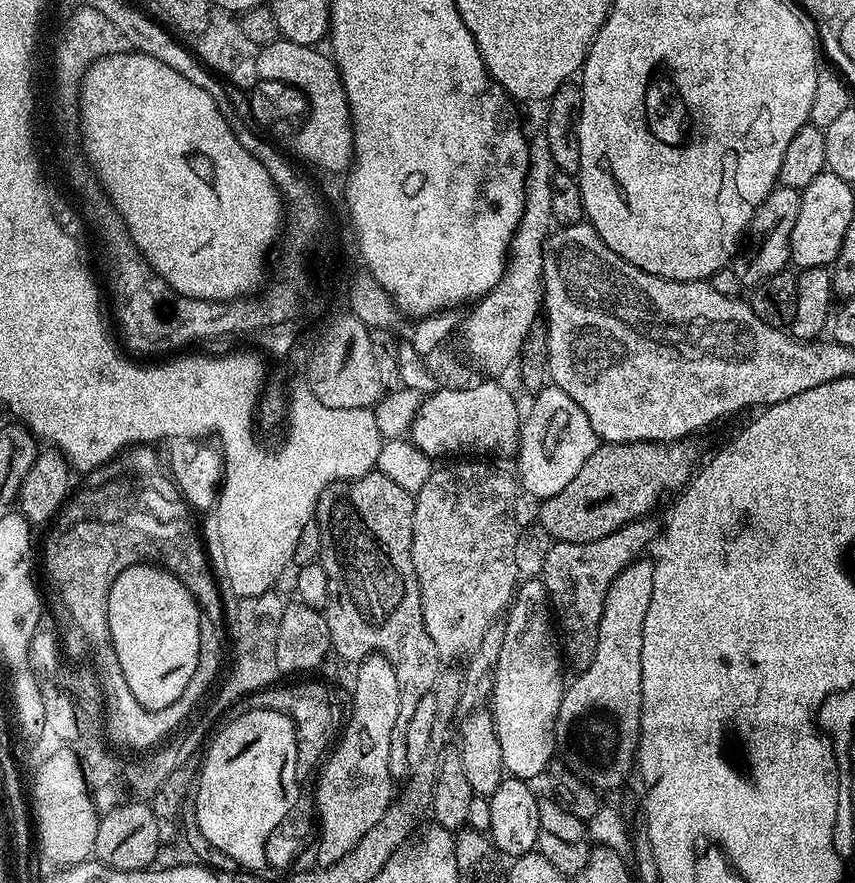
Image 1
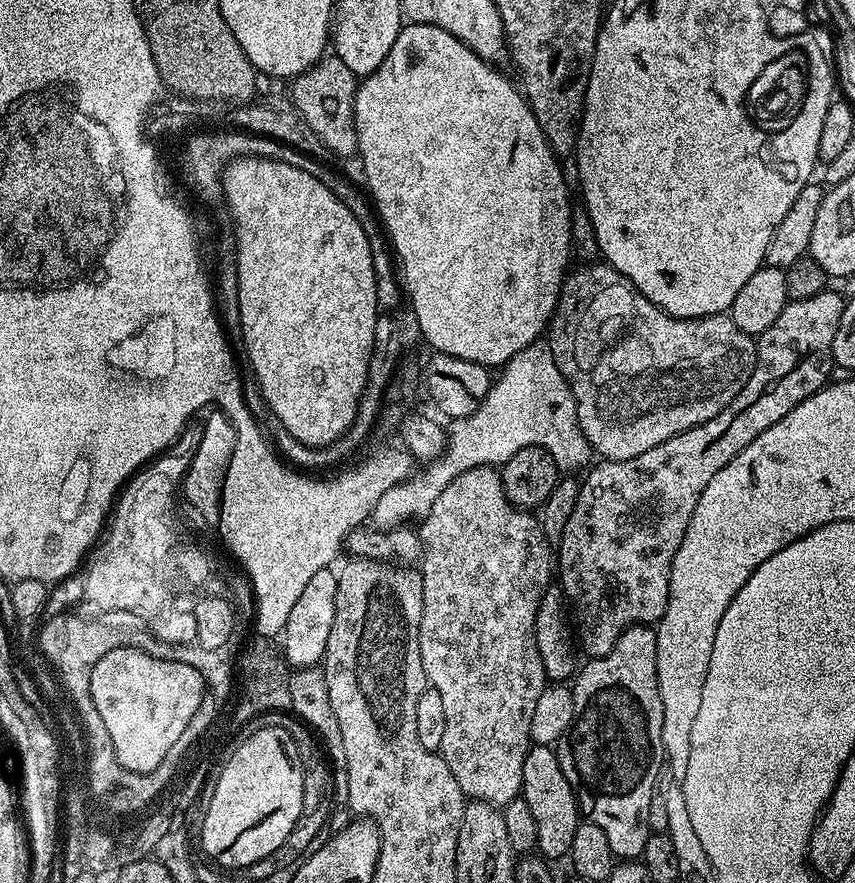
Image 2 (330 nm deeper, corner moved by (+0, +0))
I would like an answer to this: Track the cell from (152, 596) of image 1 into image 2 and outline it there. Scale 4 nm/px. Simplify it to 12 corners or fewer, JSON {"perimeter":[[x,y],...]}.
{"perimeter":[[118,647],[90,674],[126,770],[152,768],[200,698],[194,666]]}

